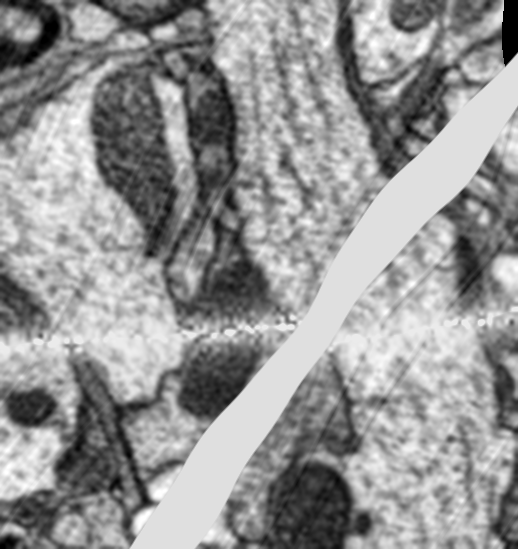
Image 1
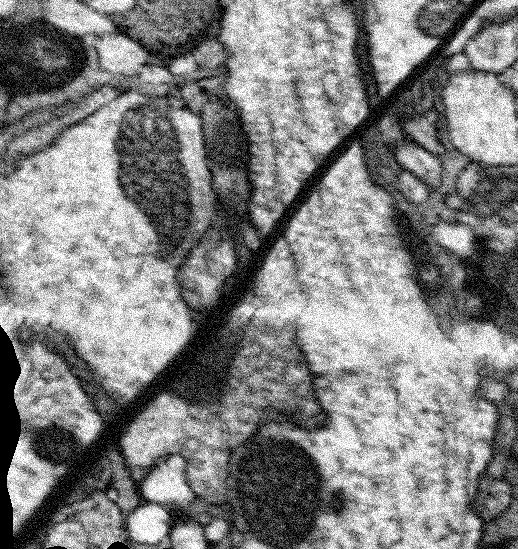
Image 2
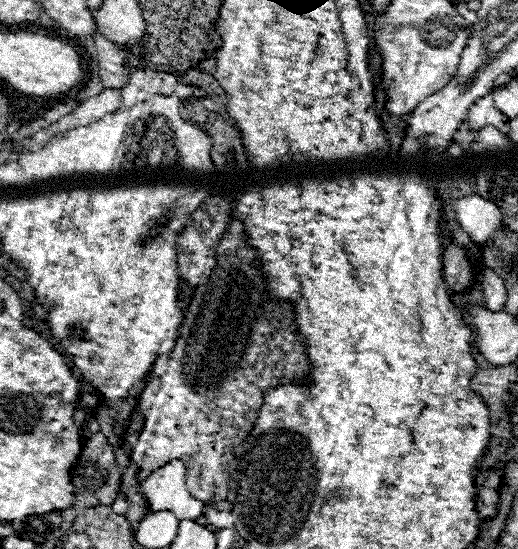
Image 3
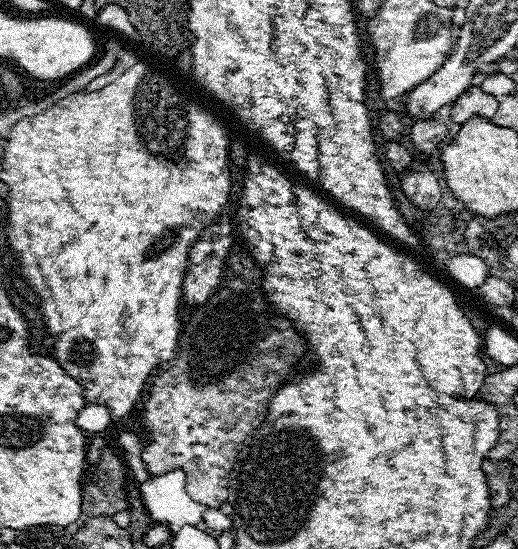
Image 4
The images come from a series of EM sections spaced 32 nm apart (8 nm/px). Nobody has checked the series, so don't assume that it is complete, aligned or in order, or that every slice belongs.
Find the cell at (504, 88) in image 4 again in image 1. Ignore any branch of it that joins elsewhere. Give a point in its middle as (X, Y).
(483, 65)

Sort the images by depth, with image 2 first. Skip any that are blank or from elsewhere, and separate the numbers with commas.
2, 1, 3, 4

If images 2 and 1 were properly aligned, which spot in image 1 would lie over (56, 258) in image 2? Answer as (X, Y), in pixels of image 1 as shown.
(46, 247)

